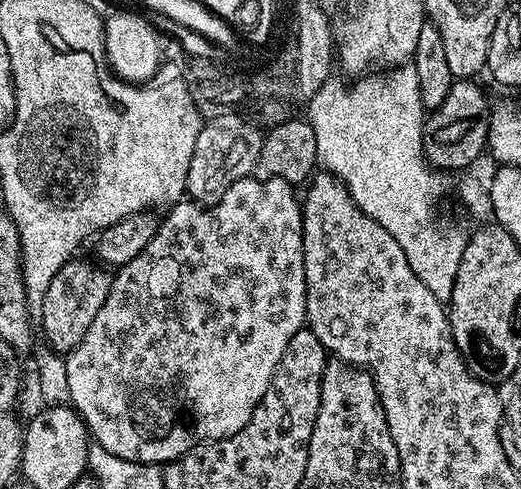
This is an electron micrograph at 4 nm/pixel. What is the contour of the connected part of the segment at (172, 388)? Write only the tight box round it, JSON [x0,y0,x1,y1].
[64,177,307,465]

